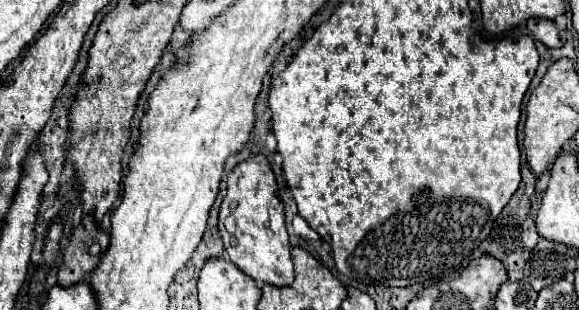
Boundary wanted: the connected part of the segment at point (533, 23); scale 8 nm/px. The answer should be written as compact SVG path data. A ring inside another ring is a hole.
M532 18L532 20L528 20L528 30L534 34L534 38L538 38L548 48L560 48L562 46L560 32L552 20Z

